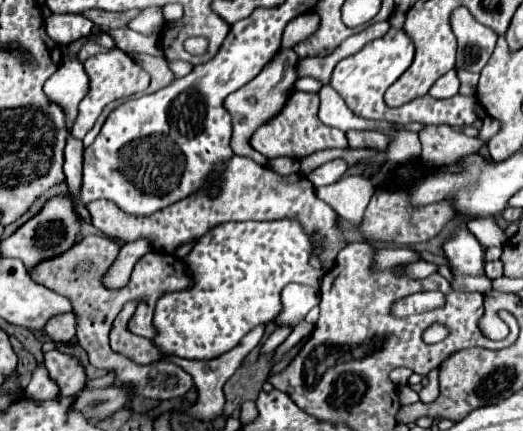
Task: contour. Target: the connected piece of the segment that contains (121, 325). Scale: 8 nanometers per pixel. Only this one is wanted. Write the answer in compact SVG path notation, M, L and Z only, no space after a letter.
M129 302L119 312L117 320L113 322L113 330L111 330L111 348L138 364L147 365L159 360L163 354L157 352L151 340L129 332L127 322L133 316L135 308L137 308L137 302Z

